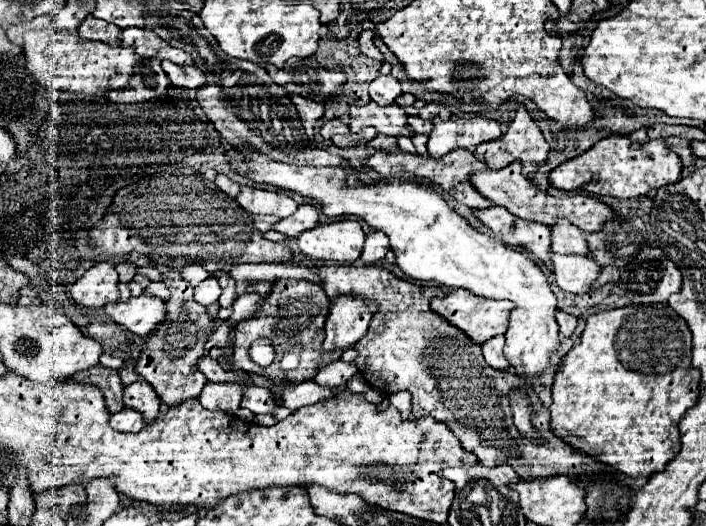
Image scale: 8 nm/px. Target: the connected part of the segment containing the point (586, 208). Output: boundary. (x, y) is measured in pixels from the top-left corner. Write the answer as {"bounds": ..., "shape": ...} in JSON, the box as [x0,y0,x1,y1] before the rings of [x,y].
{"bounds":[469,162,613,232],"shape":[[[517,162],[507,164],[505,168],[499,168],[499,170],[477,170],[469,176],[469,180],[481,196],[491,200],[493,204],[505,206],[511,214],[515,214],[517,218],[523,218],[523,220],[555,224],[559,218],[567,218],[571,224],[575,224],[577,228],[581,228],[585,232],[597,232],[597,230],[601,230],[603,222],[613,218],[613,210],[593,196],[571,194],[567,198],[557,198],[547,192],[541,192],[527,176],[523,176],[521,164],[517,164]]]}

